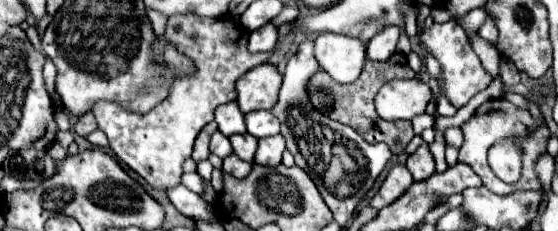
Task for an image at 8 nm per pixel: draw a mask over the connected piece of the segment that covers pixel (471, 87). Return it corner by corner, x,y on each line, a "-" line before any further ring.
448,20
444,24
432,24
428,30
424,30
422,42
432,52
432,56
438,58
438,62
440,62
440,66
444,70
444,92
446,92
446,98
450,100
452,106
462,108
474,94
484,90
494,80
494,76
486,72
480,58
470,48
468,36
466,36
464,28
458,22

